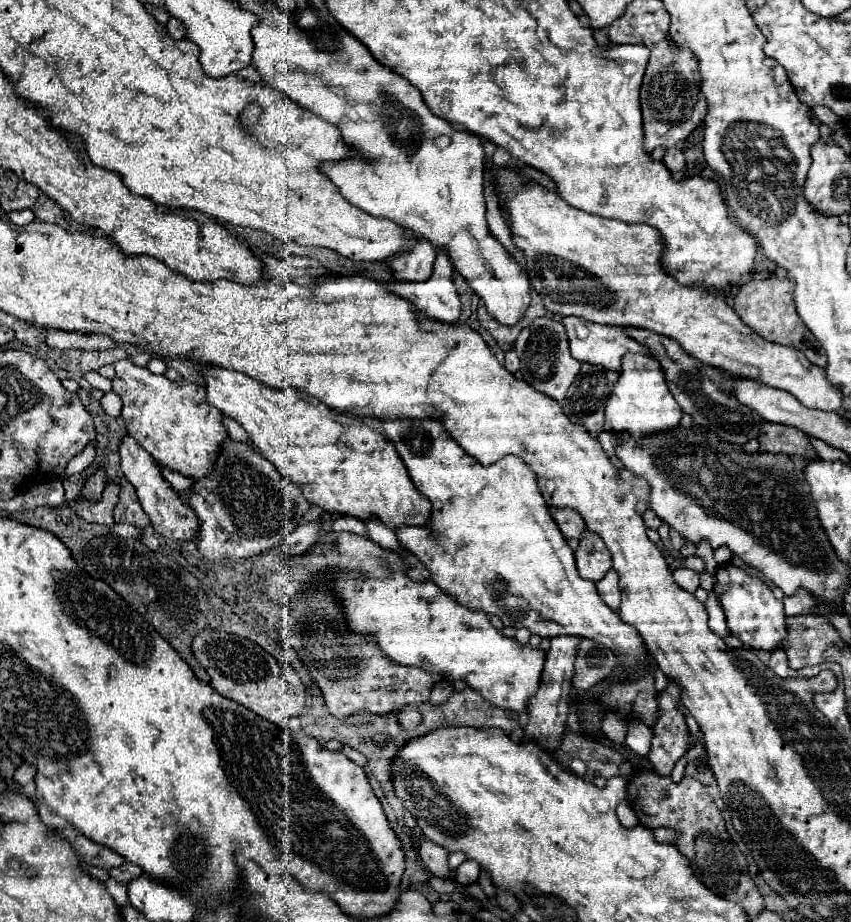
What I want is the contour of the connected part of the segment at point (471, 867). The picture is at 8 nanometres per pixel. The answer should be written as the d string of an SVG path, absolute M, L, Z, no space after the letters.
M466 860L456 870L456 882L462 884L462 886L468 886L468 884L472 884L472 882L478 880L478 874L480 874L480 866L476 862Z

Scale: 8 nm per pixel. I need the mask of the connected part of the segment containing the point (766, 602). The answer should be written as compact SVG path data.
M722 564L714 574L712 590L724 608L732 636L740 638L744 646L756 650L774 650L784 642L788 630L786 630L786 614L782 600L776 600L772 590L760 578L744 572L734 564Z

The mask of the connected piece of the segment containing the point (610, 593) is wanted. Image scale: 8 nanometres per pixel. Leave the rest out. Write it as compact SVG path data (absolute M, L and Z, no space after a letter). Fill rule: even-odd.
M610 570L598 584L596 590L600 594L600 598L612 608L618 610L620 606L620 588L618 588L618 574L614 574L614 570Z

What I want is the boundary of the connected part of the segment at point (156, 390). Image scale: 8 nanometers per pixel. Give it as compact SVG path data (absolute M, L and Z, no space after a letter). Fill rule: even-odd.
M130 358L114 362L116 376L112 378L112 390L122 398L122 416L126 420L128 434L132 434L138 444L152 454L152 458L160 466L168 466L188 478L202 478L210 474L214 458L218 456L218 450L228 436L226 428L222 426L222 412L218 412L214 406L208 404L204 388L192 382L172 382L166 376L154 376L148 368L136 366Z

